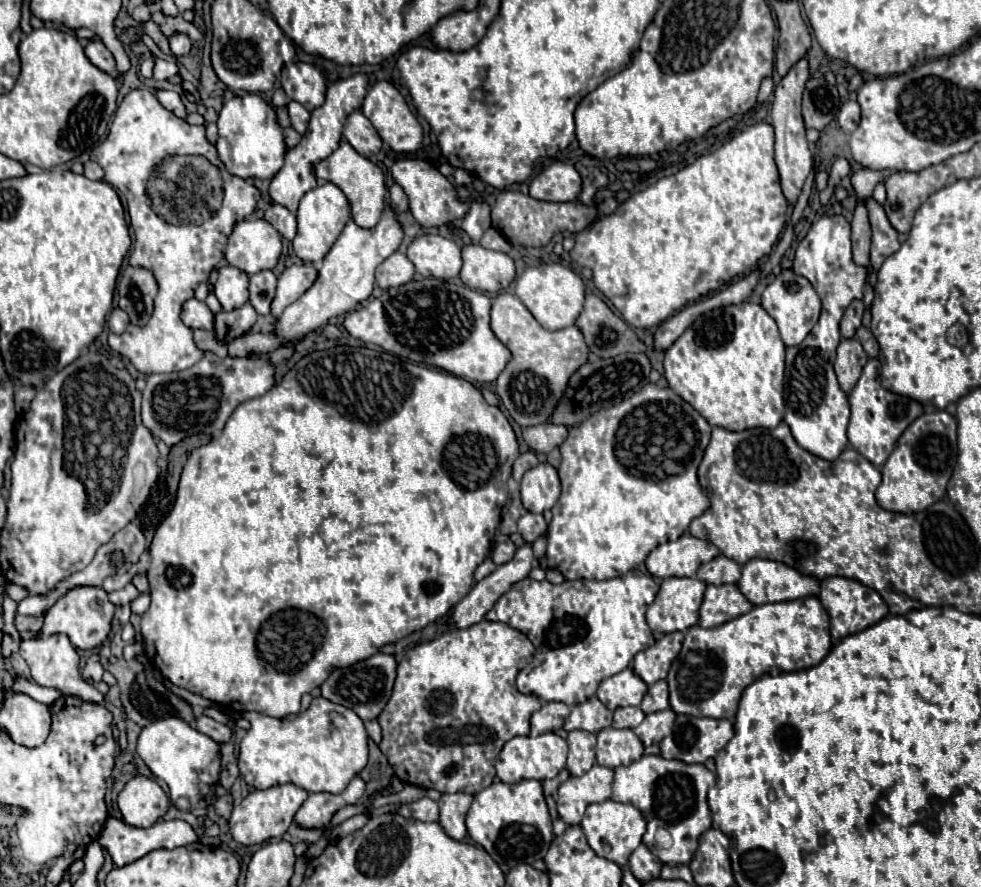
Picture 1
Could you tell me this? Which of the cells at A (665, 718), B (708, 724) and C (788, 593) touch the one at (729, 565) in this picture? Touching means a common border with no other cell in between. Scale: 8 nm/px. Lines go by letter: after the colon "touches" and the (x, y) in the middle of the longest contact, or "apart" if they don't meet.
A: apart
B: apart
C: touches (740, 575)

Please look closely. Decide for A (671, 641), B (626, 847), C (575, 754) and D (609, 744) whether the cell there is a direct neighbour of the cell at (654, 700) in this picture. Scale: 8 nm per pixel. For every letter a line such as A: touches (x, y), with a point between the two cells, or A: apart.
A: touches (656, 681)
B: apart
C: apart
D: apart

